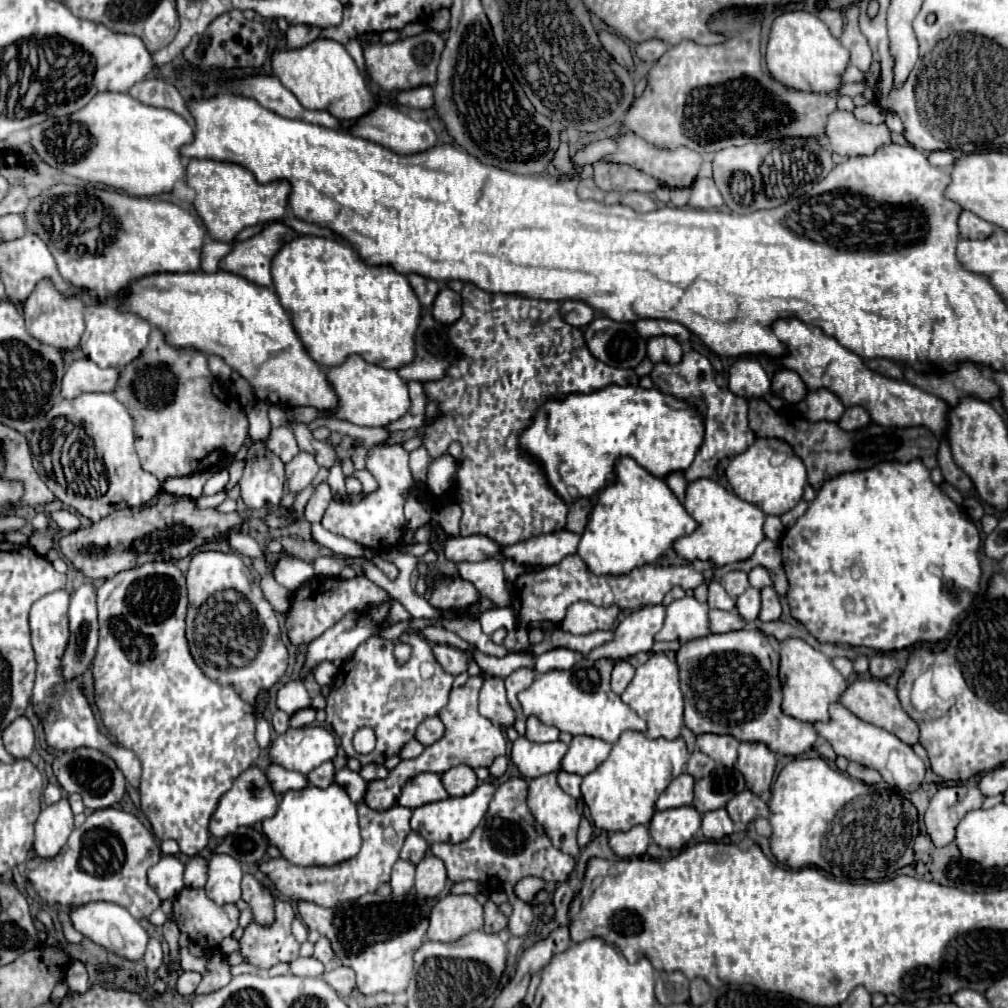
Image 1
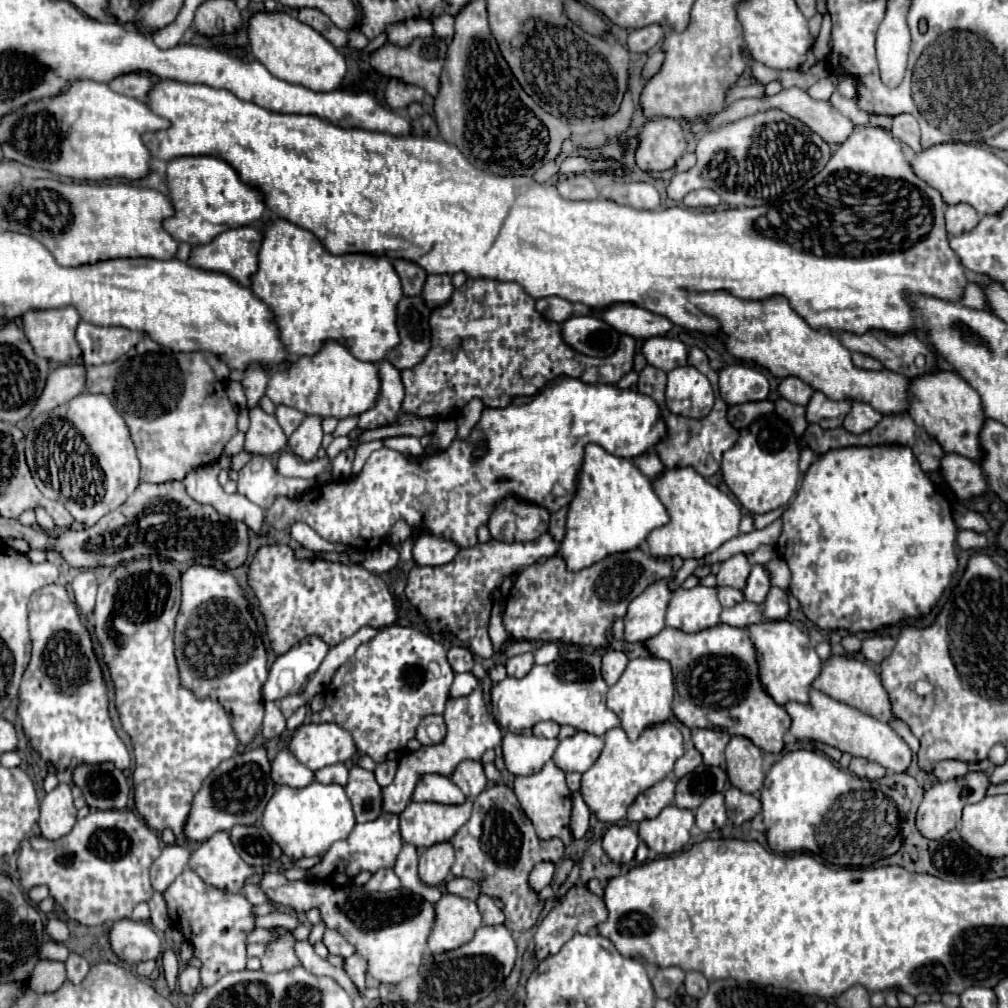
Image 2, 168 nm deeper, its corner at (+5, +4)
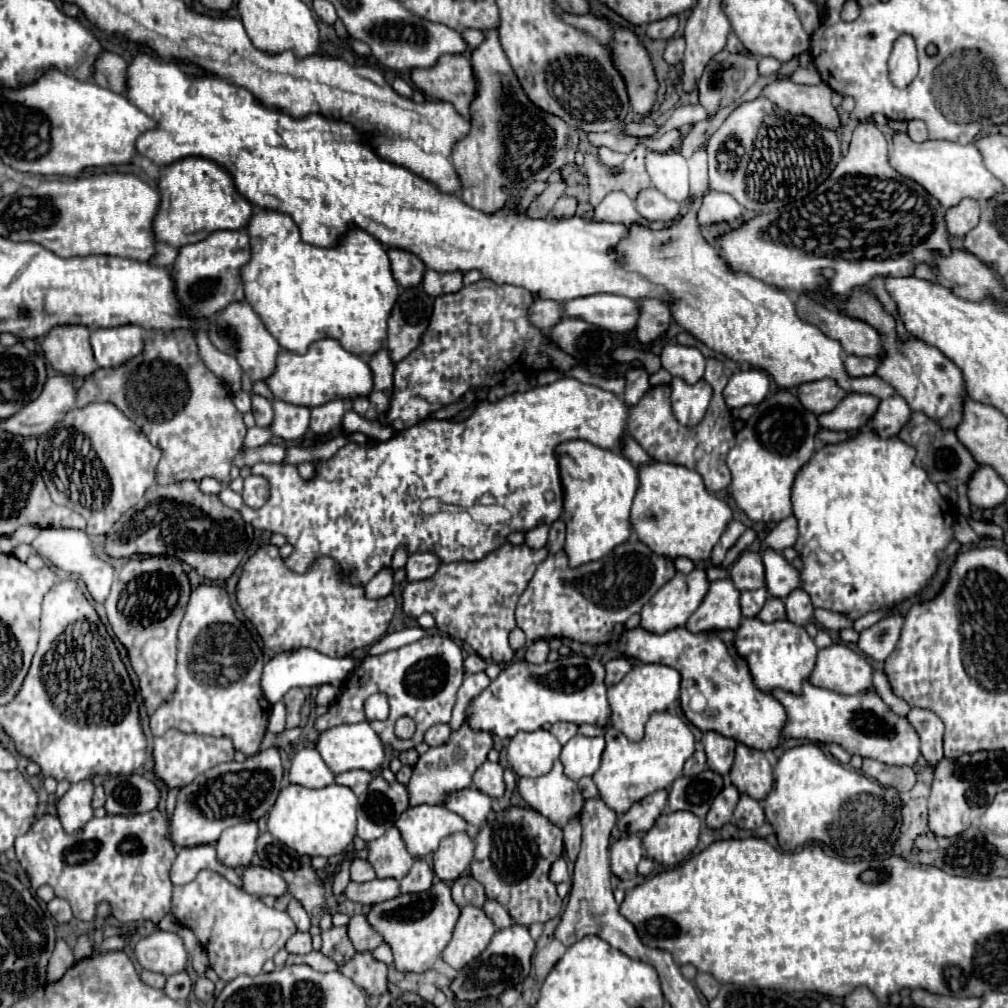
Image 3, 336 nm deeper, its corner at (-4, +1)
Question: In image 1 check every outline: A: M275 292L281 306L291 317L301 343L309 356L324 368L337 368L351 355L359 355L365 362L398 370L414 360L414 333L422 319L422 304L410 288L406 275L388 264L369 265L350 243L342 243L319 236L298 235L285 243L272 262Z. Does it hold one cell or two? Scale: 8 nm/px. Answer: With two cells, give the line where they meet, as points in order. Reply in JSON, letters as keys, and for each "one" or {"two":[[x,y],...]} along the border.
{"A":"one"}

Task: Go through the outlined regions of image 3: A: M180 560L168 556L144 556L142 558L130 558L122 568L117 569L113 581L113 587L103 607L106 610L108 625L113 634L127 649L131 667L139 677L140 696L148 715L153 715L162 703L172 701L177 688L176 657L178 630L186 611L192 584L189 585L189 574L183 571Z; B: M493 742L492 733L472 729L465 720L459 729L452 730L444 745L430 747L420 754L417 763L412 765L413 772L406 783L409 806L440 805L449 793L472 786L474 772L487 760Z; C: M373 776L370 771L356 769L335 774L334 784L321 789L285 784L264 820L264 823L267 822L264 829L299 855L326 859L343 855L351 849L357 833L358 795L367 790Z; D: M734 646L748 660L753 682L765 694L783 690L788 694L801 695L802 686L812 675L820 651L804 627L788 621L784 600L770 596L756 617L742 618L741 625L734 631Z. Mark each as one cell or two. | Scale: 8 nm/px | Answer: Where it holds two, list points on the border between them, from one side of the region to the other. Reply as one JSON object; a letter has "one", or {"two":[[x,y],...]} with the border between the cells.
{"A":"one","B":"one","C":{"two":[[334,784],[347,786],[357,796]]},"D":{"two":[[755,618],[763,622],[785,618]]}}

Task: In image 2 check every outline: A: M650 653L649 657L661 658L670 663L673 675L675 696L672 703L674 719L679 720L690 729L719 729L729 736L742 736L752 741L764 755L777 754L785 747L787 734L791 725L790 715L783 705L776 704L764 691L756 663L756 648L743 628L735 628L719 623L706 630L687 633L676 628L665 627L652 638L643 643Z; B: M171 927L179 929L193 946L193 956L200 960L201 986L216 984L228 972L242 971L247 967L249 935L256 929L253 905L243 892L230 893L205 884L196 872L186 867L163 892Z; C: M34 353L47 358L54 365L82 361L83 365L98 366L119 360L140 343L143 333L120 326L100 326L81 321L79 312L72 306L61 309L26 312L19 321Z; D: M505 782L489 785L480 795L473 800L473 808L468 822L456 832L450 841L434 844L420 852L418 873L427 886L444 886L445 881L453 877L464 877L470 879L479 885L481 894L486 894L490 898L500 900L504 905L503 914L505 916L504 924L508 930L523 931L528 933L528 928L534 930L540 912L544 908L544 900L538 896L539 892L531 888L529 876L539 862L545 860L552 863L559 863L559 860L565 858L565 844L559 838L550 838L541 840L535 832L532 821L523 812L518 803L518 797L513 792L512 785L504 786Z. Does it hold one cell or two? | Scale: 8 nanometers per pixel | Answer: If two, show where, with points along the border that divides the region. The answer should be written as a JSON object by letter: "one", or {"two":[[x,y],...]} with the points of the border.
{"A":"one","B":"one","C":{"two":[[81,321],[76,326],[74,334],[79,346],[81,359]]},"D":{"two":[[450,841],[454,851],[454,860],[450,868],[451,875]]}}

